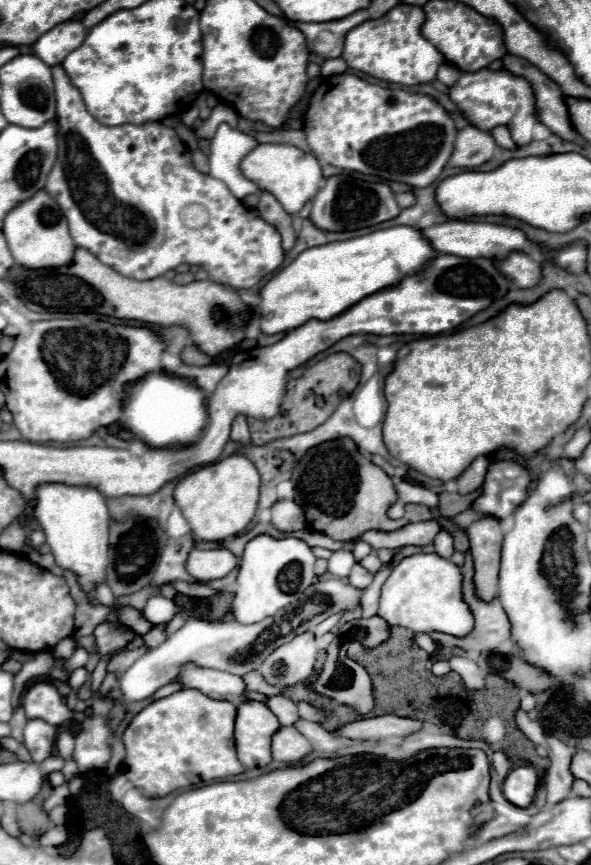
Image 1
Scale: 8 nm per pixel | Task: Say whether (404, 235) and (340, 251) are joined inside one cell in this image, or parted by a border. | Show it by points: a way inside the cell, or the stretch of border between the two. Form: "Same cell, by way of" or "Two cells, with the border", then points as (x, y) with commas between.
Same cell, by way of (372, 246)

